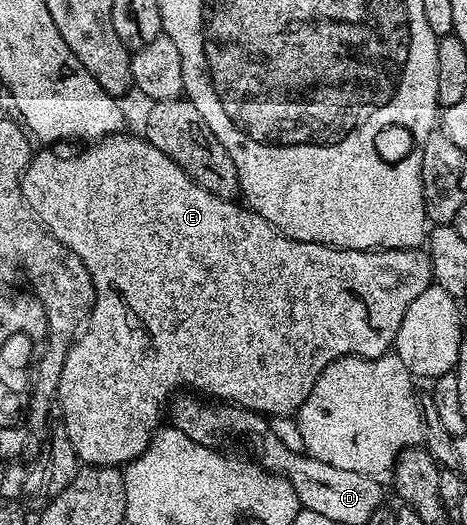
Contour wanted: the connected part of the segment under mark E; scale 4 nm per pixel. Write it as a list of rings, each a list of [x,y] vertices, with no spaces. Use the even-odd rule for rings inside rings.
[[[128,131],[112,134],[93,141],[81,153],[59,153],[59,148],[44,147],[33,152],[32,162],[26,167],[20,186],[24,198],[41,223],[63,245],[70,247],[86,263],[96,288],[96,305],[86,328],[73,341],[62,367],[62,379],[56,388],[60,409],[64,412],[62,423],[70,431],[74,451],[85,466],[127,466],[148,450],[154,434],[161,428],[160,416],[165,416],[170,398],[181,387],[187,387],[200,395],[207,395],[220,403],[231,403],[263,413],[272,419],[288,419],[299,413],[306,395],[314,387],[318,375],[339,357],[382,357],[395,346],[398,327],[402,327],[402,315],[418,295],[433,284],[432,264],[423,248],[414,249],[335,249],[333,245],[319,245],[309,241],[295,241],[285,237],[276,226],[262,215],[235,200],[227,201],[194,183],[170,155],[158,151],[143,136],[131,137]]]

